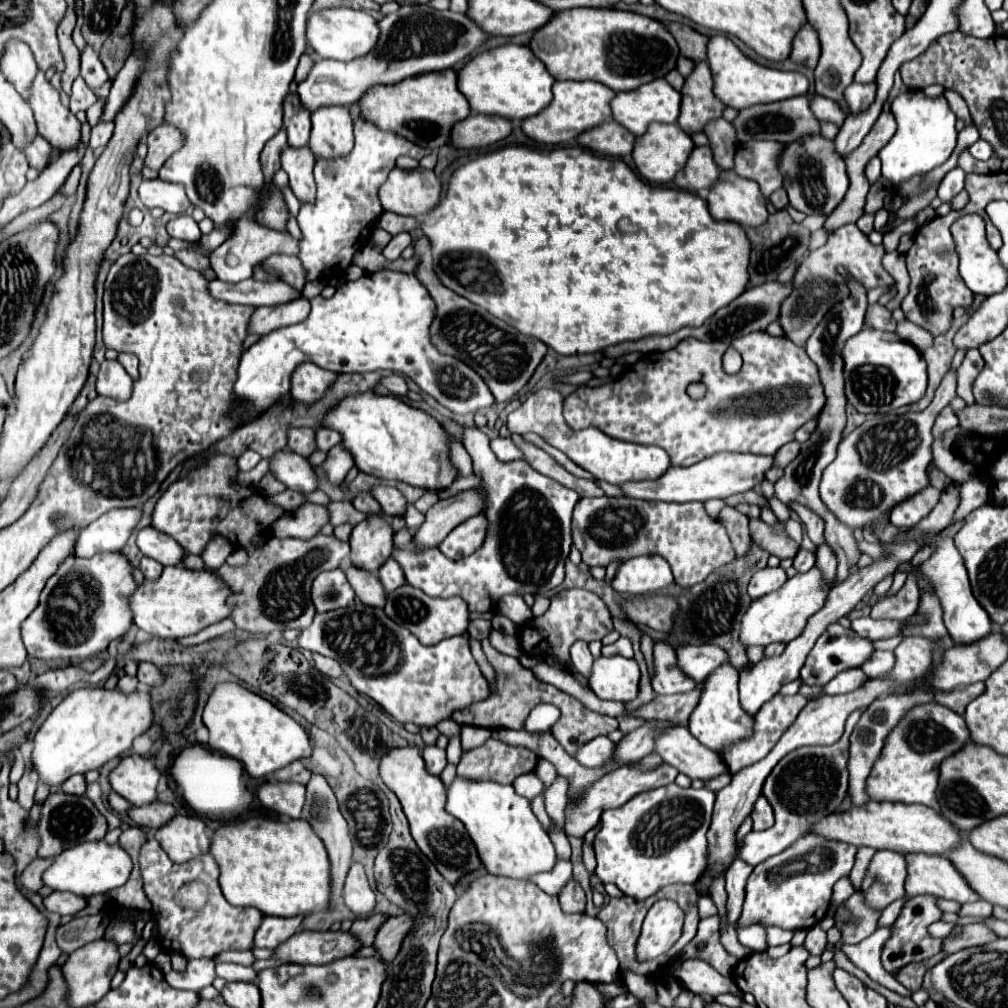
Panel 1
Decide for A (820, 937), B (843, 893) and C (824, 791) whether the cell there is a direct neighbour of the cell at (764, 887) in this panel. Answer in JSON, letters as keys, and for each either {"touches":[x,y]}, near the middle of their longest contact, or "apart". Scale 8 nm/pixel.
{"A":{"touches":[812,926]},"B":{"touches":[832,892]},"C":{"touches":[782,850]}}

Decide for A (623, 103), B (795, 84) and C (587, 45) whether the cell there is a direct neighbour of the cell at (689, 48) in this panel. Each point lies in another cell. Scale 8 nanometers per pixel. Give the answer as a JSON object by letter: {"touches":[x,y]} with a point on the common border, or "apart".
{"A":"apart","B":{"touches":[706,49]},"C":{"touches":[672,35]}}

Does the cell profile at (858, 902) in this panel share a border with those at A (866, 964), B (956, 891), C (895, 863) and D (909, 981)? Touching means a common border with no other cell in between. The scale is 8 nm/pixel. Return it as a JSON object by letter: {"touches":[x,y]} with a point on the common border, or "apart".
{"A":{"touches":[862,940]},"B":{"touches":[880,918]},"C":{"touches":[868,902]},"D":"apart"}

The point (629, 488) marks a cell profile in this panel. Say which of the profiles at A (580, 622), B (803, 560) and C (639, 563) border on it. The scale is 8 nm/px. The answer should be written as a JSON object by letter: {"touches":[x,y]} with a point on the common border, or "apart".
{"A":"apart","B":"apart","C":"apart"}

